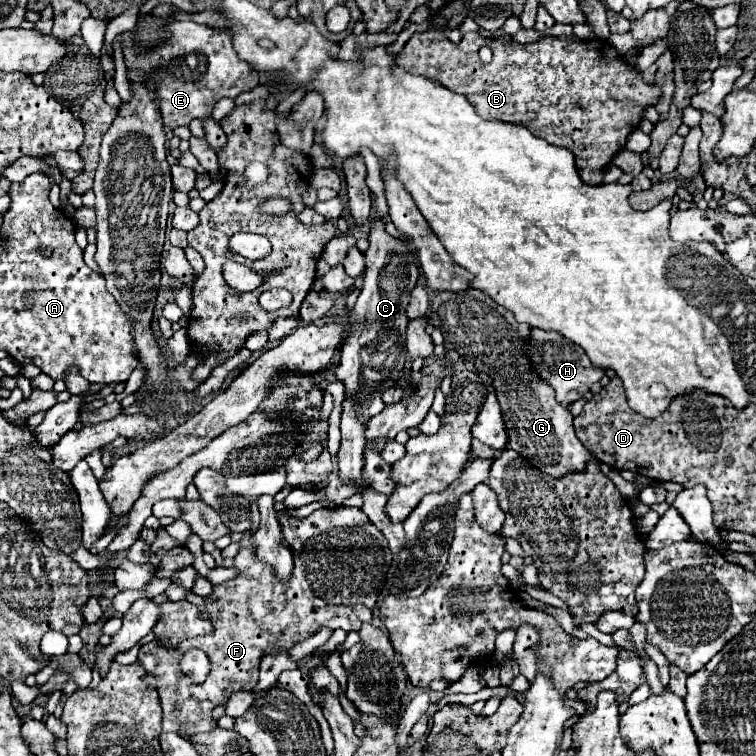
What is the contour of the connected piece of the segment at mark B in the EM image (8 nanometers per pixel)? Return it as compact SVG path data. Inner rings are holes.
M424 30L406 42L402 52L396 56L396 64L410 74L420 74L428 80L436 80L452 92L464 94L484 120L512 122L528 128L534 136L540 136L554 146L568 148L576 158L576 168L582 182L590 186L602 184L606 166L624 148L628 134L640 124L644 110L648 106L656 106L658 96L662 94L658 92L658 86L646 84L636 66L628 64L608 40L580 40L574 34L570 38L548 36L532 44L518 44L482 38L478 32L468 32L460 44L452 44L444 32ZM482 46L488 46L494 52L492 62L488 64L484 64L478 56Z

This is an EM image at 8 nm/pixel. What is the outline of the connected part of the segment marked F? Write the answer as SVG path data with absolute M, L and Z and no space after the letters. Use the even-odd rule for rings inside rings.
M360 508L316 510L308 518L294 518L294 516L282 514L280 528L294 556L294 572L290 580L286 582L278 580L274 572L270 572L270 566L262 564L254 556L252 536L244 536L240 540L240 552L234 556L234 568L238 570L238 576L220 586L212 586L212 594L206 596L208 606L200 608L198 612L204 620L210 620L214 624L214 632L210 636L180 640L176 646L164 646L160 640L152 640L142 646L138 660L142 660L146 672L154 672L154 676L158 676L158 692L160 692L160 702L164 710L164 720L162 720L164 732L180 734L178 728L182 726L190 734L216 728L216 724L212 722L212 710L224 704L232 692L252 690L256 686L258 664L262 656L288 650L290 646L312 636L320 628L328 628L328 630L342 628L344 632L352 632L352 630L360 630L364 622L370 622L374 602L378 600L378 594L384 588L386 572L392 564L392 552L386 544L386 538L376 526L370 524L368 516ZM190 648L204 650L212 664L208 680L200 686L190 684L190 678L180 672L180 656Z

